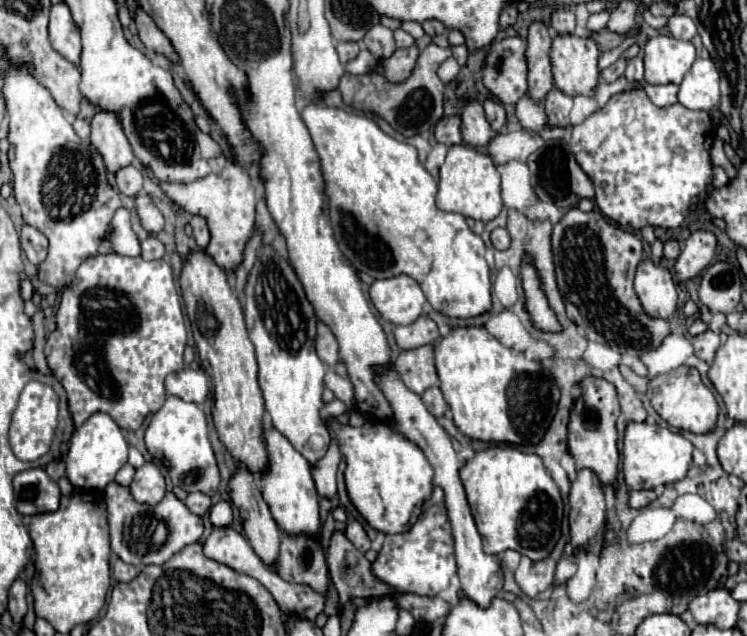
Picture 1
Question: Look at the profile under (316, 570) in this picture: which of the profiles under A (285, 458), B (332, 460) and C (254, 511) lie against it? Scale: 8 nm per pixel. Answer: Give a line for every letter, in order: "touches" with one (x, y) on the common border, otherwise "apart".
A: touches (299, 533)
B: apart
C: touches (278, 549)

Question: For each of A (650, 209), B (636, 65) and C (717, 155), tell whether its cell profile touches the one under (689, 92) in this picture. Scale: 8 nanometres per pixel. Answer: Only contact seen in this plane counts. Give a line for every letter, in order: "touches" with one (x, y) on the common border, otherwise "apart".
A: touches (692, 109)
B: apart
C: apart

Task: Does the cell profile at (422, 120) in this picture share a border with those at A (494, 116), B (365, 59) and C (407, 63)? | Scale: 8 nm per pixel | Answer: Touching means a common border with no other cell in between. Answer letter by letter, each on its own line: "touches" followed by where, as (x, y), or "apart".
A: apart
B: touches (360, 74)
C: touches (408, 74)

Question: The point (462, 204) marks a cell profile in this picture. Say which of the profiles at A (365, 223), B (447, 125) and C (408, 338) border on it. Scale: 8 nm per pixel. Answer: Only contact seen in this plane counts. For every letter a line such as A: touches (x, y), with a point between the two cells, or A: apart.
A: touches (447, 211)
B: touches (456, 144)
C: apart

